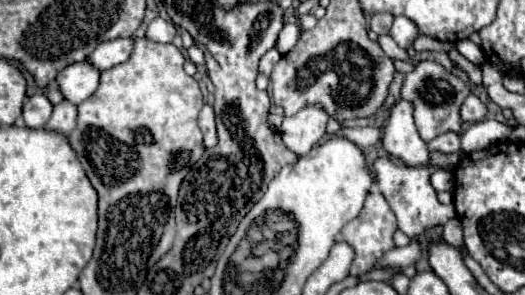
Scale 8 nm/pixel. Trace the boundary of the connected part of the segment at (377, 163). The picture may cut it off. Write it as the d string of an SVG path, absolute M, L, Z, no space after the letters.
M385 155L385 157L377 157L369 169L375 175L375 183L377 183L379 191L381 191L381 195L391 205L391 209L393 209L393 213L397 217L399 229L409 239L419 239L425 231L429 231L433 227L441 227L449 219L457 215L454 205L451 208L439 203L437 193L435 193L435 189L429 183L429 175L435 171L435 167L431 167L431 165L407 167L401 161L395 161L393 157Z

